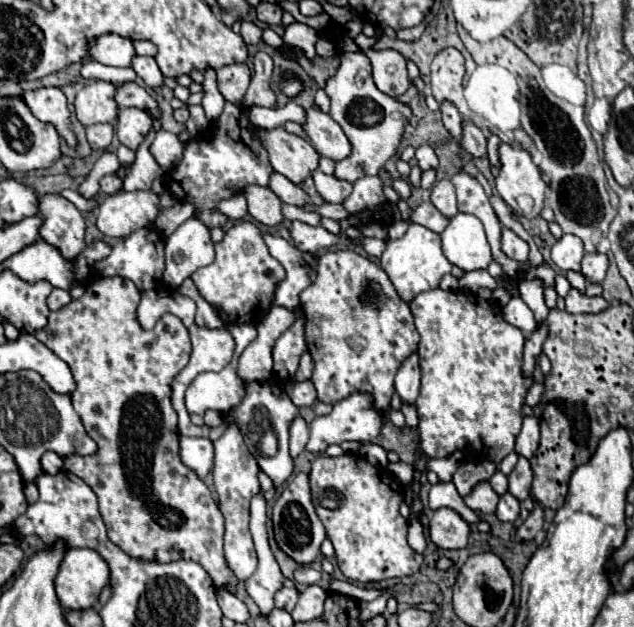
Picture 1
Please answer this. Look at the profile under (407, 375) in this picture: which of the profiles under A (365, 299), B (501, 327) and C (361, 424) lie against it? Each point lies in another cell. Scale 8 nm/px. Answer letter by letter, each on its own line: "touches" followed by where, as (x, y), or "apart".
A: touches (398, 370)
B: touches (420, 377)
C: apart

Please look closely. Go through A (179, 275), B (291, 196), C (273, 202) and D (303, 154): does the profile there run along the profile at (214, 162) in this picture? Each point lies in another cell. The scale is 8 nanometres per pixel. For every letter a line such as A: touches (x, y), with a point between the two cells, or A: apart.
A: touches (202, 223)
B: touches (270, 178)
C: touches (254, 184)
D: touches (266, 150)

